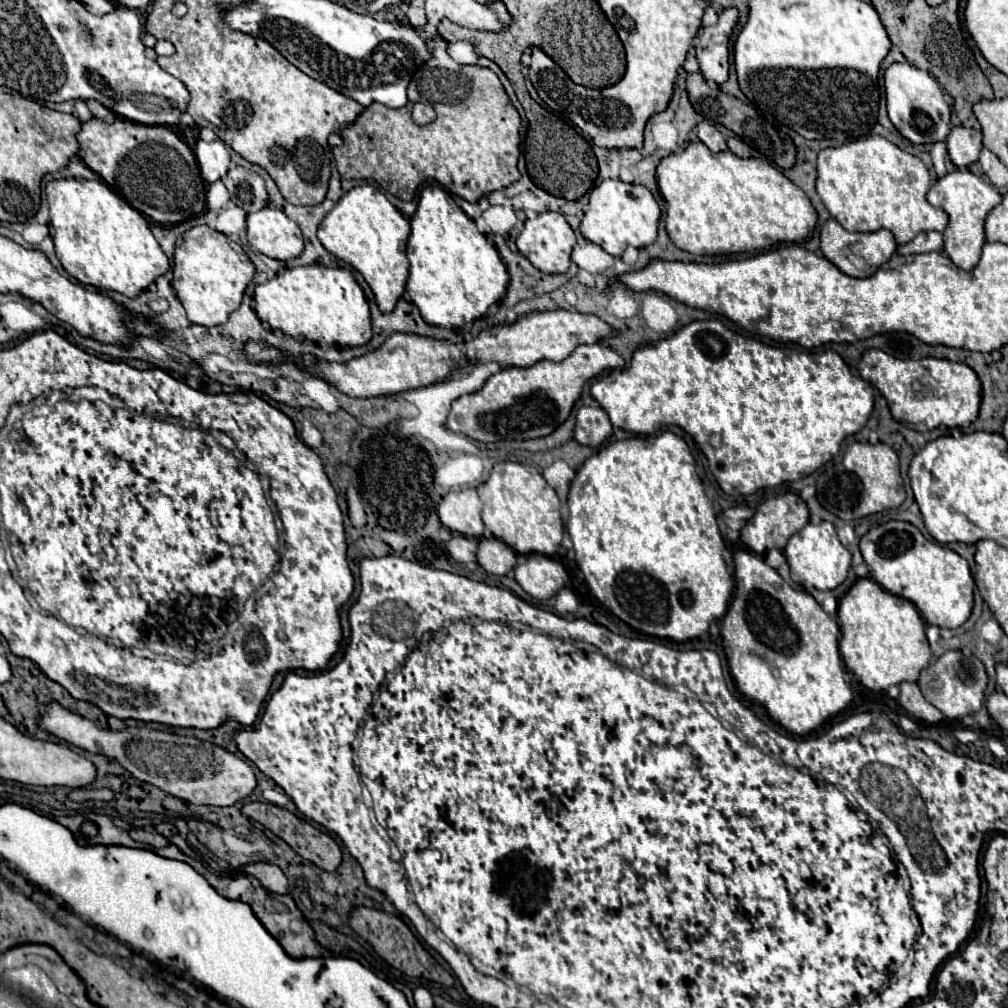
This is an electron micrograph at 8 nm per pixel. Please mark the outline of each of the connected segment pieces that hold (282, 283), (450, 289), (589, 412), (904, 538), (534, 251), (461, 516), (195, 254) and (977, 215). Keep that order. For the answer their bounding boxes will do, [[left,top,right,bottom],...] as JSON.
[[254,264,372,348],[406,184,510,330],[574,406,612,448],[860,520,974,628],[516,212,576,274],[438,488,484,538],[172,226,256,326],[928,170,1002,270]]

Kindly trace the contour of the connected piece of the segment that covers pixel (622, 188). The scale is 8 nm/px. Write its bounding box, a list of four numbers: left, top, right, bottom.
[580,180,660,256]

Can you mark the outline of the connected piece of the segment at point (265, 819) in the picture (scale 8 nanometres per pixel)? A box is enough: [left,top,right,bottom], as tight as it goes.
[242,802,342,870]

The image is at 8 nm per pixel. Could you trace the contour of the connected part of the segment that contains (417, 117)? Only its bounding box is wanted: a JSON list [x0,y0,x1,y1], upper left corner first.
[412,102,436,124]

